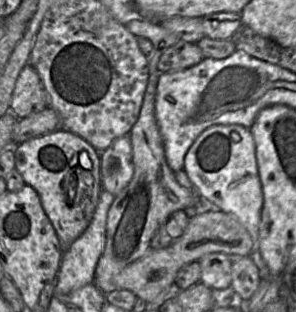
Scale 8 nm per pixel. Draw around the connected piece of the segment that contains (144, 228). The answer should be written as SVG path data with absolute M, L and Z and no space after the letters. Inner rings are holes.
M134 20L127 23L125 27L134 36L150 40L153 50L152 57L149 58L149 79L140 115L129 135L132 144L134 174L129 184L115 196L108 211L105 247L97 263L92 283L104 294L111 292L111 280L117 274L151 249L150 244L154 234L174 212L193 207L199 202L178 184L175 172L168 166L163 140L155 117L157 85L162 74L158 70L158 62L164 51L180 39L161 24Z

